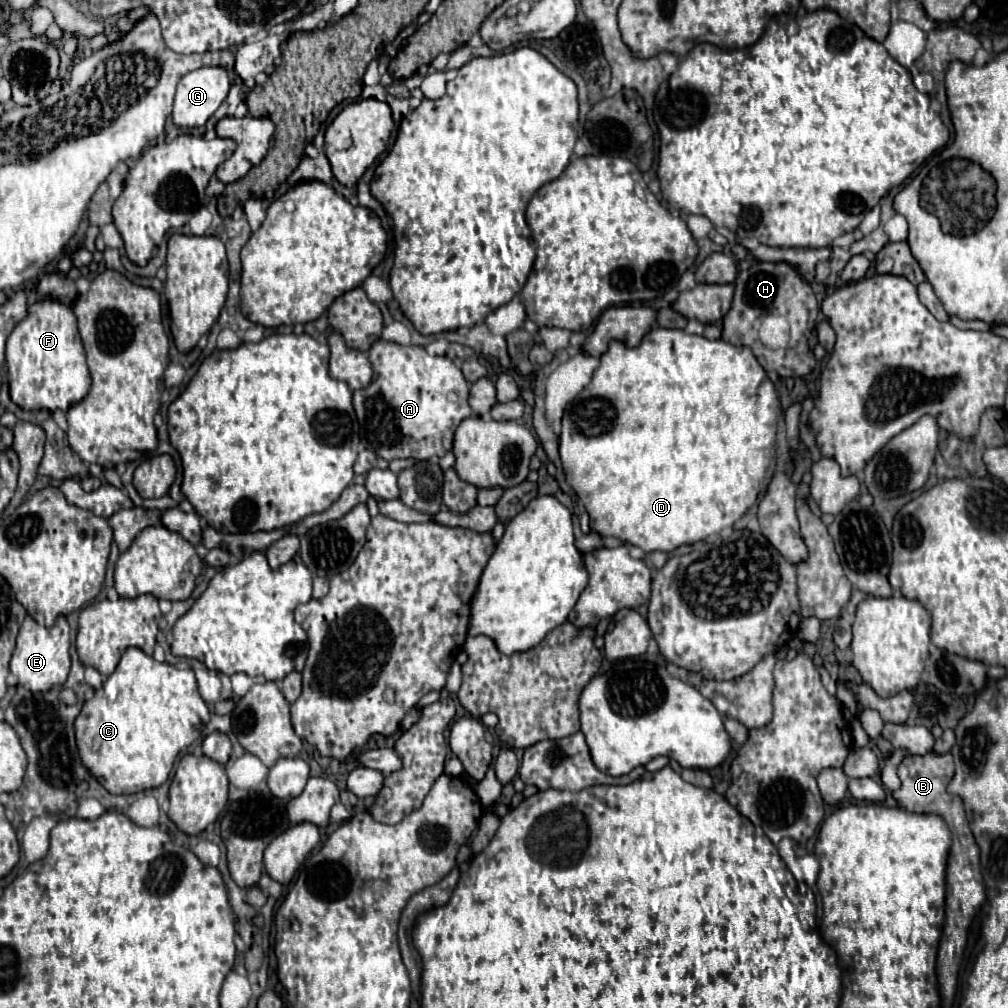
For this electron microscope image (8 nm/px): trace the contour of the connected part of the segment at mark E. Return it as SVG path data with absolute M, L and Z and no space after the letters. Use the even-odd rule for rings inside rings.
M61 615L53 627L43 627L31 617L25 617L19 635L17 635L17 647L13 651L11 659L11 673L17 675L19 685L25 689L37 693L37 691L49 691L53 685L63 685L69 675L69 625L65 617Z

